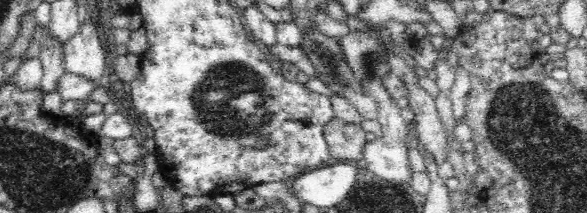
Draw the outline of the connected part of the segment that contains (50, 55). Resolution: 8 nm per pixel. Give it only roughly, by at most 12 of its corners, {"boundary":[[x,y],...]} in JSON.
{"boundary":[[46,35],[38,58],[43,66],[41,92],[58,91],[63,51]]}

